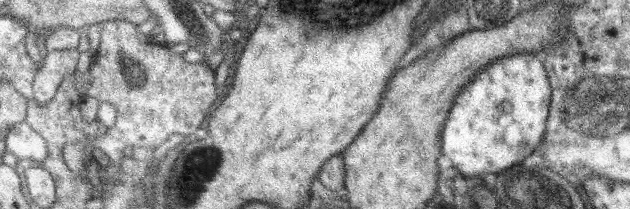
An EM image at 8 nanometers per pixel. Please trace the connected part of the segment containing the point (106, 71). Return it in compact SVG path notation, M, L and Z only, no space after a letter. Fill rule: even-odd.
M112 23L104 25L97 60L90 66L93 83L86 95L115 105L118 121L106 135L100 135L91 143L70 142L65 145L65 162L78 174L85 173L94 149L101 149L112 163L119 165L125 158L127 147L152 146L156 149L172 134L193 139L196 129L207 121L210 109L218 101L214 69L201 63L186 63L183 54L174 54L166 44L147 40L138 32L108 33L112 29Z

